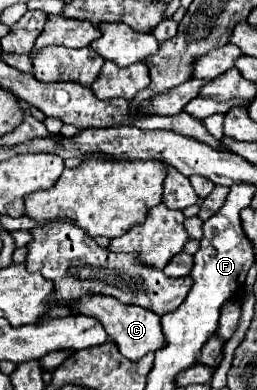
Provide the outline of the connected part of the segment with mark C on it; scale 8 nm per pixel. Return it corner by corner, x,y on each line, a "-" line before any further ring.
106,296
82,298
82,302
78,302
78,310
86,316
100,320
104,330
108,332
110,342
114,342
118,346
118,350
132,362
138,362
148,352
160,350
160,346
166,346
166,338
164,338
162,326
160,326
160,316
156,316
150,310
144,310
138,306
126,306
126,304
120,304
118,300
106,298

